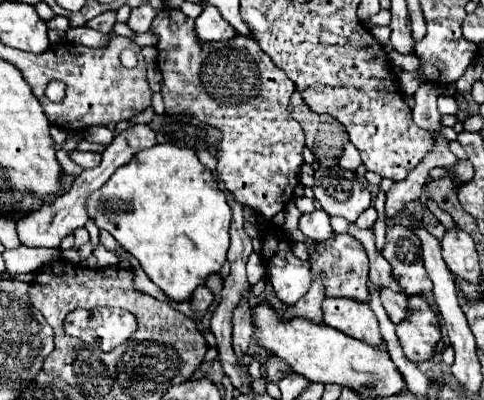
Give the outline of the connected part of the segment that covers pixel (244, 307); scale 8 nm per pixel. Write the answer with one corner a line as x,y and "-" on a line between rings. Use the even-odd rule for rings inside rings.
242,297
240,305
234,311
234,333
232,333
234,353
236,353
244,373
248,373
248,365
244,363
244,357
246,357
246,351
248,351
248,345
252,339
252,325
248,321
248,309
250,309
250,305
248,305
246,297

